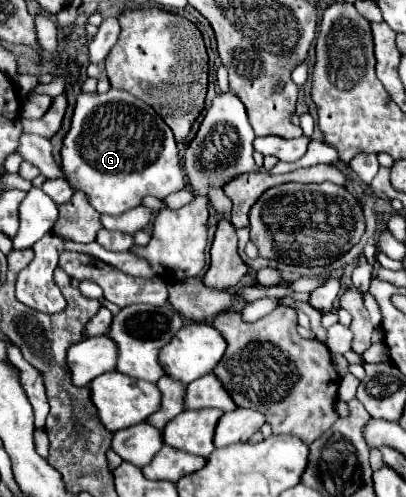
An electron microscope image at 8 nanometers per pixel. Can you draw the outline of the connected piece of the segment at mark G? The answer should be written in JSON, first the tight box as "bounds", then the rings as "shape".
{"bounds":[60,91,186,215],"shape":[[[128,91],[80,93],[60,155],[68,185],[74,191],[82,191],[98,213],[120,215],[138,207],[144,195],[164,199],[186,187],[186,173],[180,167],[178,147],[170,127],[148,103]]]}

